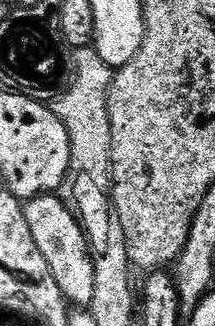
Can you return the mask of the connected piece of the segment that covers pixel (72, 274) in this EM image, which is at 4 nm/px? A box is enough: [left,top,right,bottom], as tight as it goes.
[25,195,96,307]

